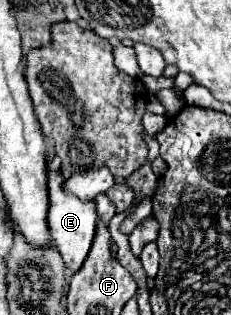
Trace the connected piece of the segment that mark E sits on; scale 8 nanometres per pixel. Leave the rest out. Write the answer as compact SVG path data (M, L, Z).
M48 168L48 184L46 184L48 186L48 200L50 200L48 216L46 216L48 232L50 232L52 242L56 244L58 252L62 254L68 272L74 274L84 264L84 258L88 256L88 250L92 246L98 214L96 214L96 202L84 202L84 200L76 198L74 194L64 192L62 184L64 184L64 176L60 174L60 170Z

